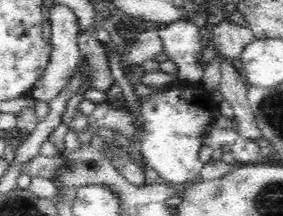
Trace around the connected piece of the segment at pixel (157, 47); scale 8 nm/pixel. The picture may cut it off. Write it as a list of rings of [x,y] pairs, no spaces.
[[[149,27],[138,34],[135,44],[120,54],[120,64],[125,73],[126,67],[142,65],[145,60],[153,60],[163,53],[163,41],[159,41],[156,28]]]

